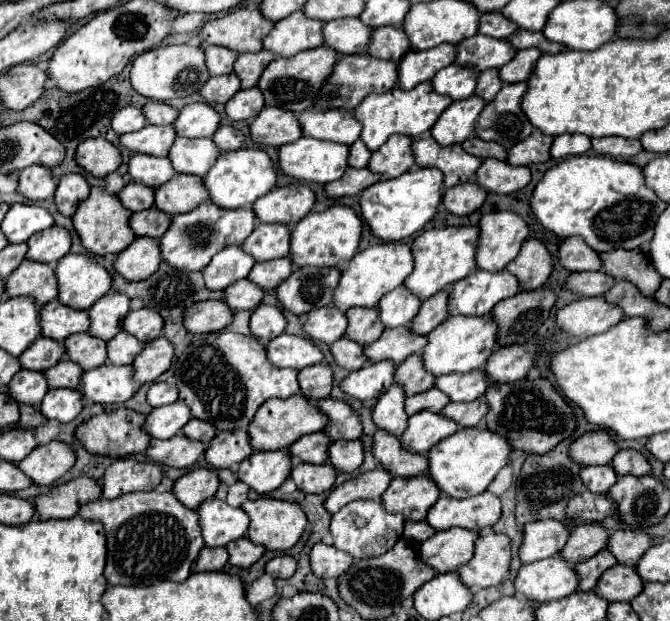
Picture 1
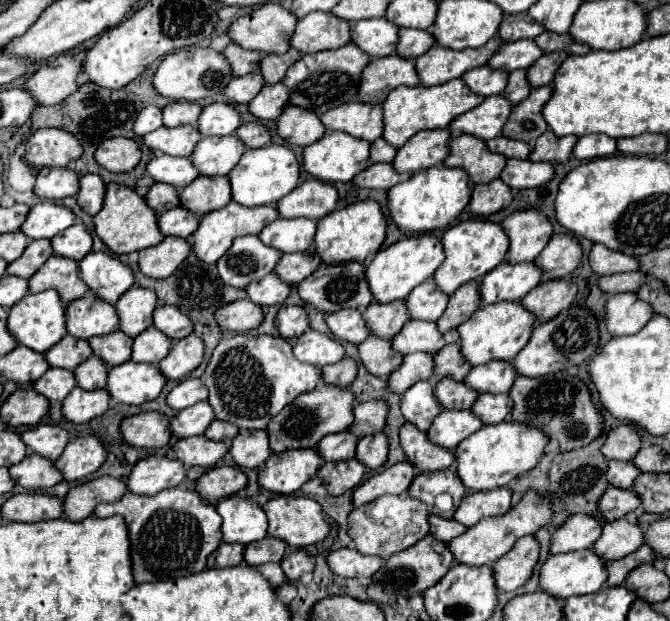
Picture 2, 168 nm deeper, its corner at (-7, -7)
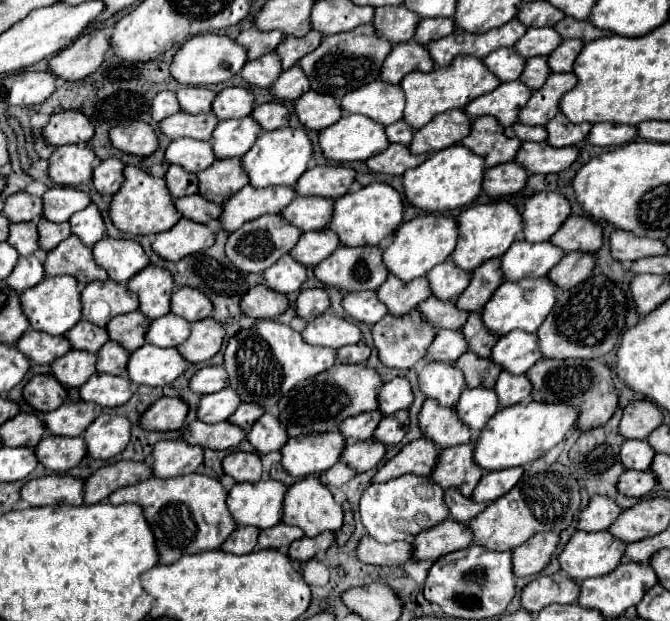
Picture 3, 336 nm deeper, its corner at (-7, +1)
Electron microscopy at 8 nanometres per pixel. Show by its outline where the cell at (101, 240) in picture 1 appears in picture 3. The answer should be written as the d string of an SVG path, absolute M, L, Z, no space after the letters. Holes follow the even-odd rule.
M139 166L125 168L123 188L111 200L111 220L113 224L129 234L157 234L169 230L181 220L181 212L175 208L175 200L167 190L165 178L153 178L147 170Z

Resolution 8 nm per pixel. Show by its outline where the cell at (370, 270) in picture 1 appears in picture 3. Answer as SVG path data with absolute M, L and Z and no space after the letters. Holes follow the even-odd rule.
M423 214L409 222L403 222L395 232L395 242L385 250L385 264L391 274L401 278L403 282L411 282L419 276L425 276L433 266L445 262L455 244L457 244L457 220L443 214Z

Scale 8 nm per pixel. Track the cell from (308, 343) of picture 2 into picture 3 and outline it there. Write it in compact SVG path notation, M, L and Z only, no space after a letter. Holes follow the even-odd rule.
M325 312L311 320L303 330L303 338L311 344L341 348L345 344L355 344L361 340L361 330L355 322L335 316L333 312Z

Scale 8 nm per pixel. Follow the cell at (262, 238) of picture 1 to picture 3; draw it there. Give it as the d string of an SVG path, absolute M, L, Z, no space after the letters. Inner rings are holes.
M297 196L283 216L291 220L291 224L307 230L323 230L329 226L333 216L333 200L321 196Z

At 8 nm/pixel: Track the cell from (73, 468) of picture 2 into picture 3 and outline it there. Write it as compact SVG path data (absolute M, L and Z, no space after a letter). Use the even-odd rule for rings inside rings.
M101 414L83 434L93 458L109 460L125 450L131 440L131 420L117 414Z

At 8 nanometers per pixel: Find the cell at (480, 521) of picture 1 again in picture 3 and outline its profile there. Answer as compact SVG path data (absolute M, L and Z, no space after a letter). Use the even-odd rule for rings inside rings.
M521 466L485 472L483 480L479 482L479 488L475 488L475 492L473 492L473 500L493 502L493 500L501 498L503 494L507 494L519 482L521 474L523 474Z

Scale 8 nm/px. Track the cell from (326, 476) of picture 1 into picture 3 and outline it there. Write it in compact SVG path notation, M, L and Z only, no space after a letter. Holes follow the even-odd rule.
M369 438L369 440L357 440L345 446L343 460L355 470L355 472L365 472L371 468L377 468L385 456L387 448L383 442Z

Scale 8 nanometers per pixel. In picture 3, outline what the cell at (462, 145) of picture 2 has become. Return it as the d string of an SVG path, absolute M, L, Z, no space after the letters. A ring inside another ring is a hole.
M479 116L473 120L473 130L461 144L471 148L473 152L485 156L487 168L515 160L521 140L507 138L503 134L503 126L497 122L495 116Z

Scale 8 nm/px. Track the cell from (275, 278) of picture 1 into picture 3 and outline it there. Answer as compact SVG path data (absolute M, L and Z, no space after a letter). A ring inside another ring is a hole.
M329 228L311 230L301 236L301 240L295 246L295 252L291 252L291 256L295 256L295 260L299 260L305 266L317 266L327 256L331 256L331 252L339 244L341 244L339 236L335 232L331 232Z

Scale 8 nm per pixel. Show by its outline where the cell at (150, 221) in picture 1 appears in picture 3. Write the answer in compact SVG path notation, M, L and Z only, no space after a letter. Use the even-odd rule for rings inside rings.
M201 194L177 198L177 200L175 200L175 206L177 206L177 210L179 210L185 218L191 218L191 220L201 222L201 224L207 224L207 222L213 220L213 218L219 218L221 212L223 212L223 206L221 206L221 204L209 202L209 200L205 200Z

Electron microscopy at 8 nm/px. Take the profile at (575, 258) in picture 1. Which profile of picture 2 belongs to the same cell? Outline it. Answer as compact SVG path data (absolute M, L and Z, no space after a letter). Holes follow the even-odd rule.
M595 244L591 248L589 264L591 264L591 270L595 274L599 274L599 276L603 276L603 274L617 274L617 272L629 272L629 270L637 270L639 268L637 258L623 256L623 254L615 252L615 250L603 248L601 244Z

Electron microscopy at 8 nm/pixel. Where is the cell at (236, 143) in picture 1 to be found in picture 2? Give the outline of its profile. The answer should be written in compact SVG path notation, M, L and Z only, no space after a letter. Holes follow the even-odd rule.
M249 122L249 124L241 124L235 130L235 136L245 144L245 148L263 148L269 144L271 136L267 132L265 126L257 124L257 122Z

